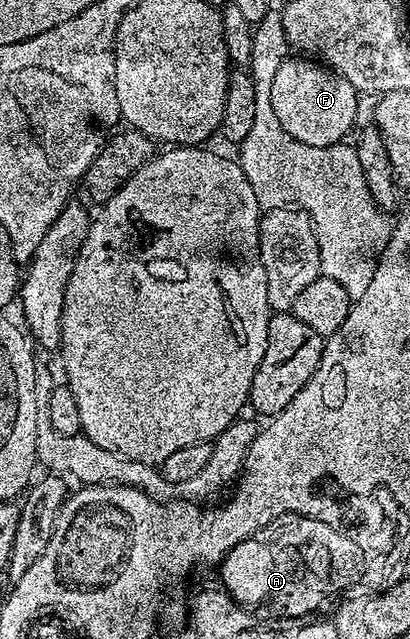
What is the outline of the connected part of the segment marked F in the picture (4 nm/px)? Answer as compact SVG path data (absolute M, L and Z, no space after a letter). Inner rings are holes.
M286 59L275 74L271 82L271 111L275 111L275 119L283 126L283 131L291 135L299 143L307 147L327 147L328 145L340 145L345 137L354 132L355 107L358 91L340 74L332 71L324 64L313 59L307 61L293 61Z

